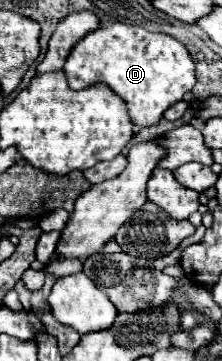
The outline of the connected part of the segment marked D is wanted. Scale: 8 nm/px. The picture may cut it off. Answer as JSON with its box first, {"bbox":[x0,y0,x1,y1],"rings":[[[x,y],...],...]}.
{"bbox":[62,24,196,128],"rings":[[[112,24],[110,28],[90,32],[72,48],[62,72],[68,76],[68,86],[72,90],[96,84],[108,86],[126,102],[132,124],[142,128],[158,124],[166,108],[184,100],[196,84],[194,60],[182,42],[128,24]]]}

